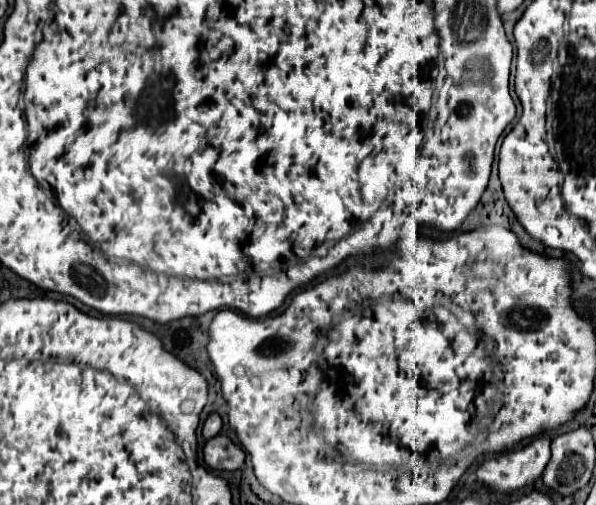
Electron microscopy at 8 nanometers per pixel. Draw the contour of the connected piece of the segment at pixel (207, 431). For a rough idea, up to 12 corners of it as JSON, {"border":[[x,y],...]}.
{"border":[[209,414],[203,430],[203,438],[217,436],[221,430],[221,416]]}

